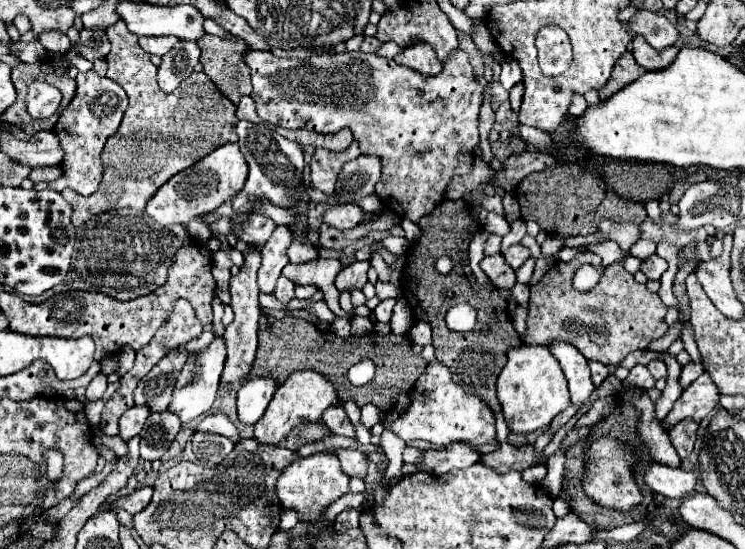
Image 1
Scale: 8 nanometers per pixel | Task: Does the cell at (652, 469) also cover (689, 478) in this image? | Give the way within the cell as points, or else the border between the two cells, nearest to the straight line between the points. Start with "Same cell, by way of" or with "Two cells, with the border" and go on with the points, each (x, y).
Same cell, by way of (671, 475)

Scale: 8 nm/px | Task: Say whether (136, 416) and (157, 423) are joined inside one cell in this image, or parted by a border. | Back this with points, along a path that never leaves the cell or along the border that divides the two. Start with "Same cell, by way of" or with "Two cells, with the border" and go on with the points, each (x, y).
Two cells, with the border (139, 436), (141, 429), (144, 427), (145, 421), (147, 421), (149, 415), (152, 412)

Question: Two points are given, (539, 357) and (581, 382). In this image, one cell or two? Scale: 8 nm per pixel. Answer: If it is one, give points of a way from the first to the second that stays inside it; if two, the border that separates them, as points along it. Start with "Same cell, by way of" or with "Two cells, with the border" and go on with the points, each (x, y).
Two cells, with the border (548, 346), (554, 358), (557, 358), (557, 361), (561, 364), (561, 369), (565, 374), (570, 391), (571, 404)

